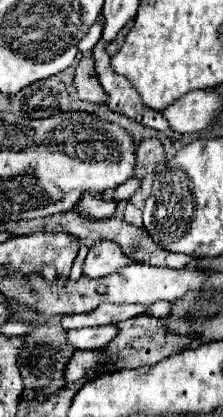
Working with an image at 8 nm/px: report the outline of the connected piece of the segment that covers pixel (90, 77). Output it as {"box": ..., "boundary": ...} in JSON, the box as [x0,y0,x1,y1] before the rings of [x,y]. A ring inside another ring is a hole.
{"box":[74,58,108,104],"boundary":[[[82,58],[78,62],[76,68],[76,76],[74,76],[74,86],[78,90],[78,96],[86,102],[96,102],[102,104],[108,100],[108,94],[104,94],[104,90],[100,90],[100,82],[96,78],[96,70],[94,70],[94,58]]]}

